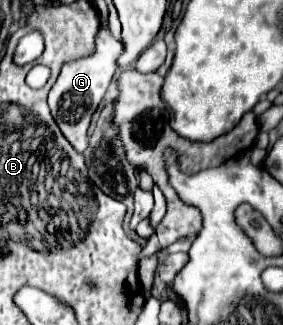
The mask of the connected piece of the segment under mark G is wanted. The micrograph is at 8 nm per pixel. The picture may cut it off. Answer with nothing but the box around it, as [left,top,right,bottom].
[48,28,124,154]

